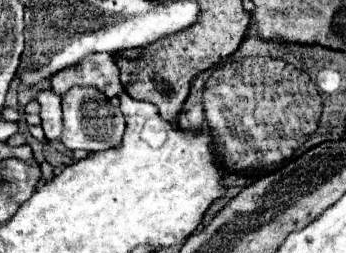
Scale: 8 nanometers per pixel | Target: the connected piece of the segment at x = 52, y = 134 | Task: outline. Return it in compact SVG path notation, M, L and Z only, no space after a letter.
M42 89L36 101L40 103L40 117L42 117L42 129L46 133L46 139L48 141L60 139L60 133L62 133L60 97L52 89Z

